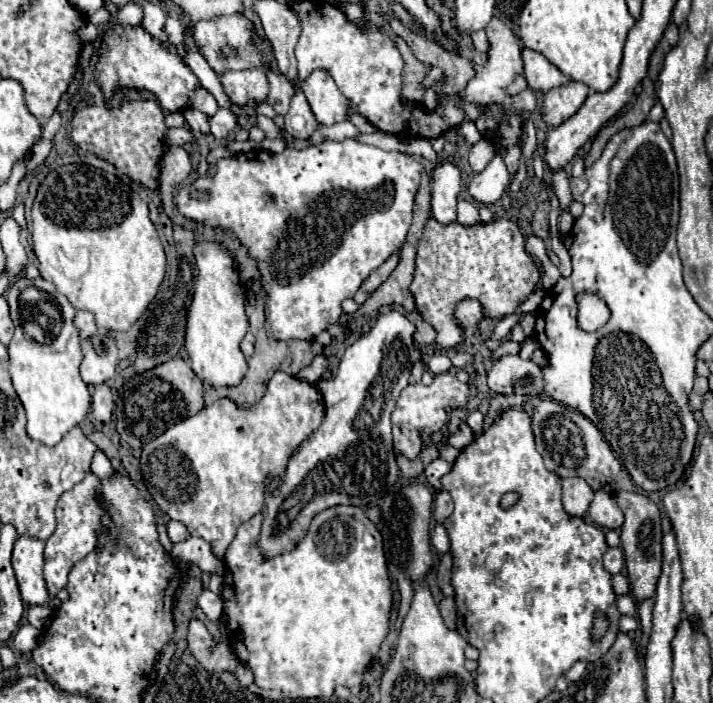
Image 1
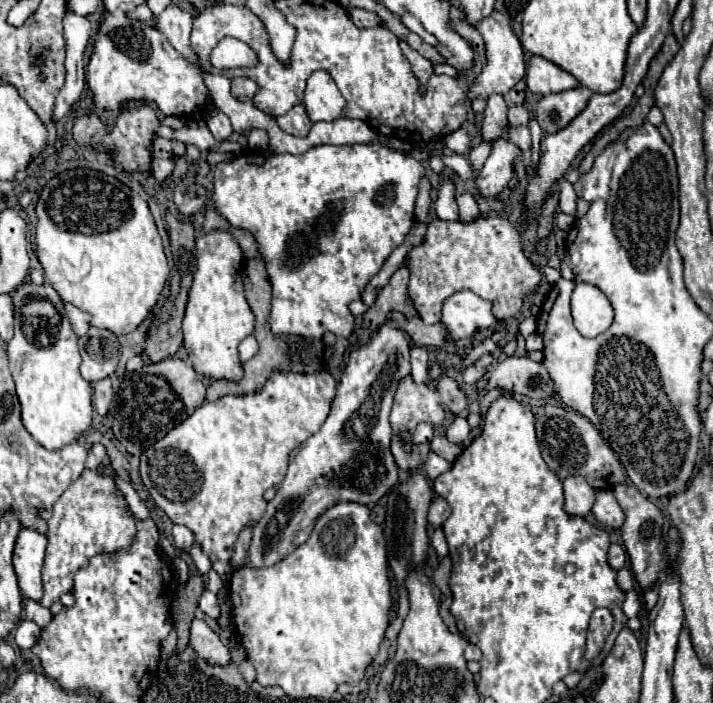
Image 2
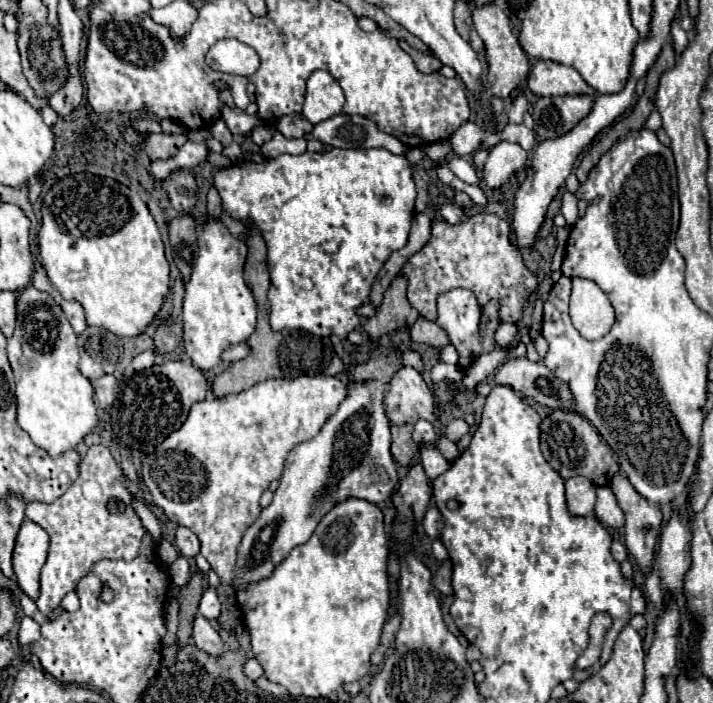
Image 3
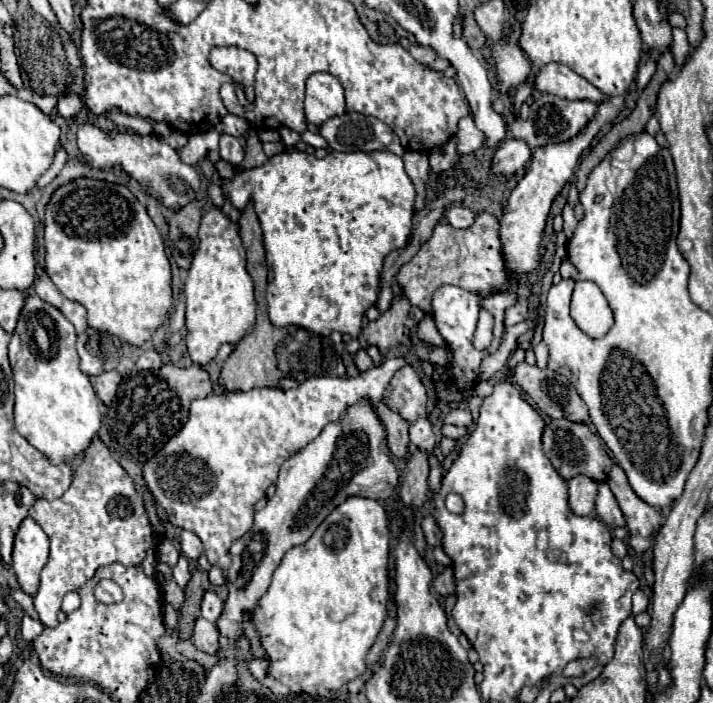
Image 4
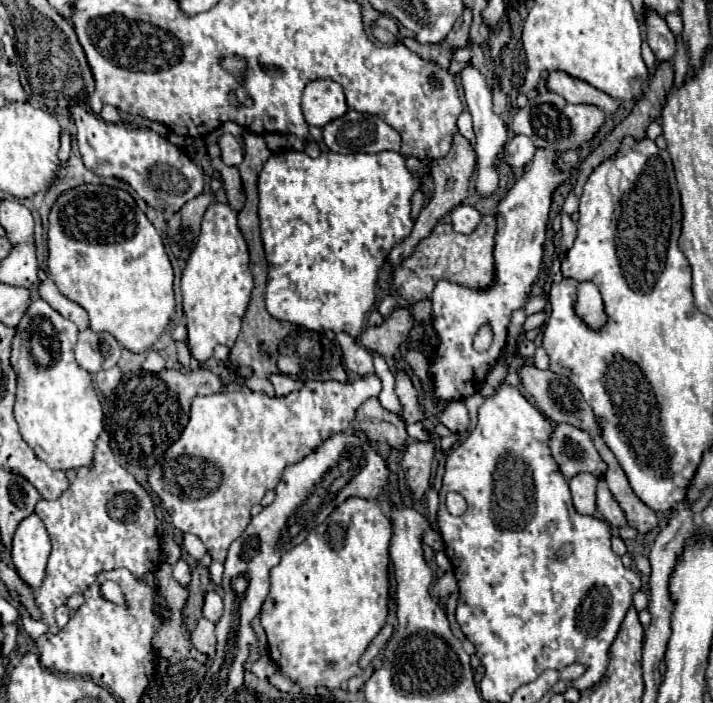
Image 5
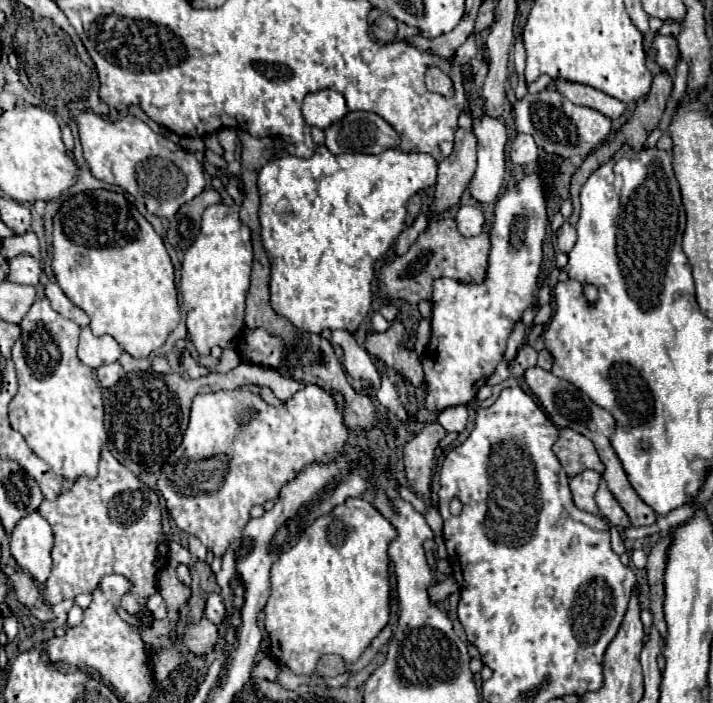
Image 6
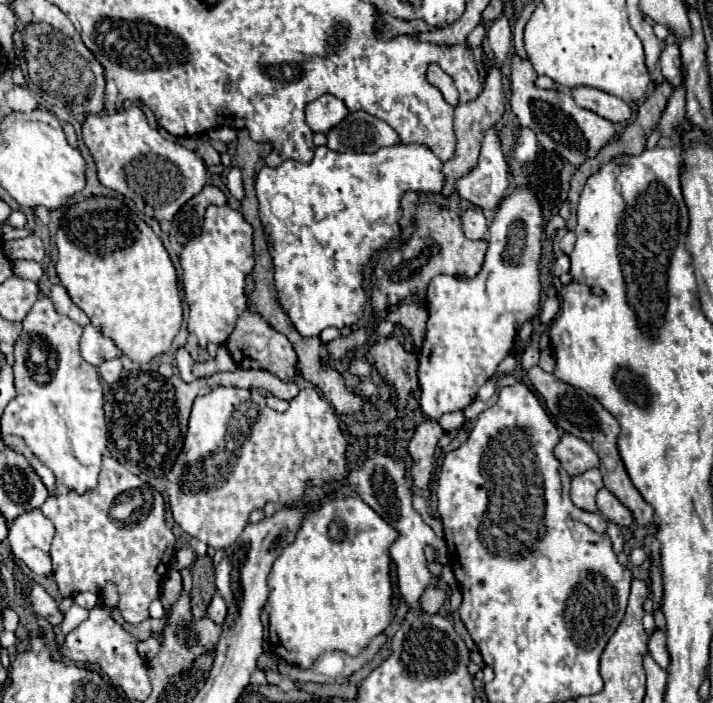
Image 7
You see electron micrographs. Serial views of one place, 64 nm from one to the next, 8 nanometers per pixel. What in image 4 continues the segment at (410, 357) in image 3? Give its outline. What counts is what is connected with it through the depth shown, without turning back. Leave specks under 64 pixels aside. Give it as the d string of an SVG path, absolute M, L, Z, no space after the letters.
M396 357L386 360L386 364L380 368L372 366L368 372L362 372L362 376L356 378L318 376L304 380L298 388L286 392L278 388L254 388L248 392L210 394L194 400L186 426L152 460L144 464L144 480L156 502L168 512L170 522L182 530L194 532L204 544L208 562L226 570L230 564L228 552L232 542L252 526L254 504L262 500L266 488L276 482L282 462L318 438L326 424L338 422L348 408L360 404L362 400L380 400L392 374L405 364L403 358Z

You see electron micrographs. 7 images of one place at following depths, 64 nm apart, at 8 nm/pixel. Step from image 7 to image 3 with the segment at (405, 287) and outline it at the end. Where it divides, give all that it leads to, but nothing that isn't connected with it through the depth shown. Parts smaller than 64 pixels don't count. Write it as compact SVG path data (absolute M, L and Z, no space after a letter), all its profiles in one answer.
M476 214L458 226L436 220L428 244L404 264L400 276L408 280L408 302L428 320L436 320L436 296L440 292L468 288L482 302L498 298L502 302L502 322L518 322L530 292L538 286L536 276L524 266L524 260L512 242L510 224L494 214Z

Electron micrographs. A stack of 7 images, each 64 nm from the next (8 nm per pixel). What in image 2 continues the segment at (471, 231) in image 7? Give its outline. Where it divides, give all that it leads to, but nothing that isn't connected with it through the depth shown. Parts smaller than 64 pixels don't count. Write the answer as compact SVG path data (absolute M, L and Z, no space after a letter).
M446 178L438 190L436 216L440 220L458 220L458 206L454 202L454 184L452 178Z

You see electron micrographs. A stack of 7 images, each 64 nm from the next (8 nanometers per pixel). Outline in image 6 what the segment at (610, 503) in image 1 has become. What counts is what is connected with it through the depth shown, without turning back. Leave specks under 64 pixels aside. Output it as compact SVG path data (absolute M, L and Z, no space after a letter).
M604 480L596 492L596 504L600 508L600 516L604 516L610 524L620 526L620 528L628 528L630 526L630 518L628 514L622 510L622 506L616 502L616 498L610 494L610 490L606 488Z

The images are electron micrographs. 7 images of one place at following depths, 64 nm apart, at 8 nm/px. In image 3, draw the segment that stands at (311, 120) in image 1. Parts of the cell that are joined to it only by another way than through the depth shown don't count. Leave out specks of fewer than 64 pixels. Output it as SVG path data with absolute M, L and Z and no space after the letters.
M284 116L284 120L278 120L276 128L286 138L302 138L306 132L312 132L314 126L308 120L304 120L304 116L296 116L296 120L292 120L290 116Z

